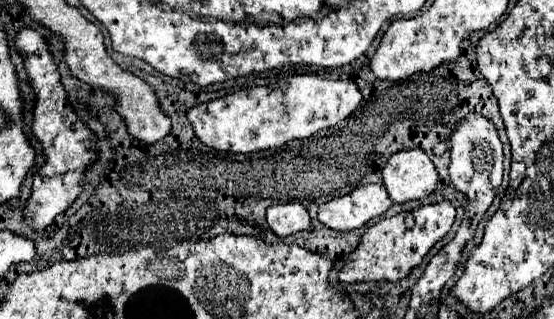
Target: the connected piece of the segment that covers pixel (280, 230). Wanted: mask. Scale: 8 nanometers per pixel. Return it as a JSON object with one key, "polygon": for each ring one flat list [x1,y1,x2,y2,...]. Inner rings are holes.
{"polygon":[[289,202,289,204,267,208,267,224,277,236,283,238,283,236,307,230,311,224,311,218,301,204]]}

